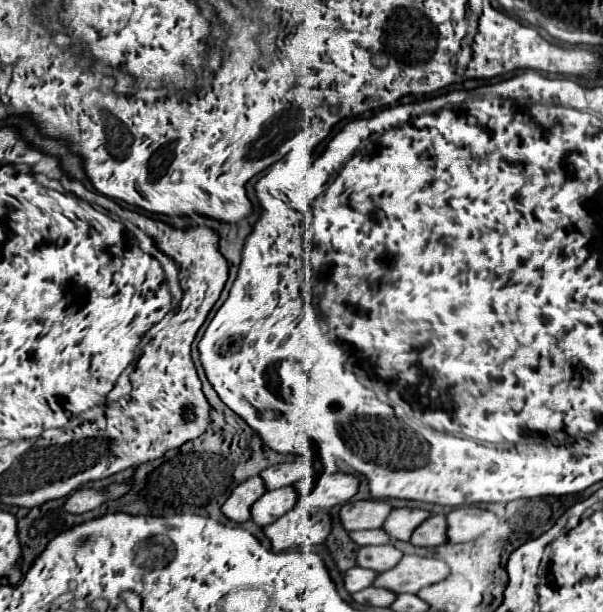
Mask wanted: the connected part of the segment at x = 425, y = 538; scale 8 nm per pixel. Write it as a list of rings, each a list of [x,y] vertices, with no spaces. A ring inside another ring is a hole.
[[[433,515],[423,521],[411,535],[411,543],[417,547],[437,547],[447,543],[447,519],[445,515]]]

